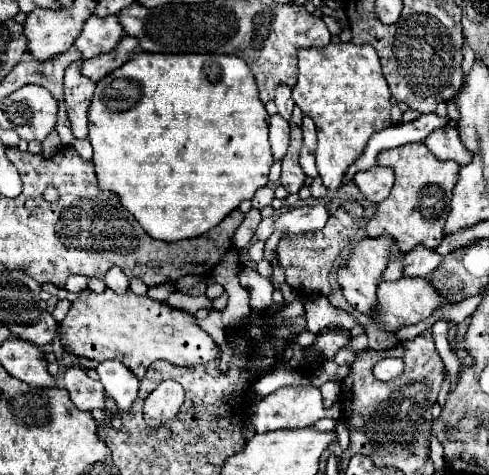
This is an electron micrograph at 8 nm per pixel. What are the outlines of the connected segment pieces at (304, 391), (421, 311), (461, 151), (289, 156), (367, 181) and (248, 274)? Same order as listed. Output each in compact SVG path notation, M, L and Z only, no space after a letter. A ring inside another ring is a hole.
M314 385L308 387L282 387L270 395L266 395L264 399L260 399L254 407L252 413L252 423L256 433L268 433L268 431L276 431L276 429L284 429L284 427L312 427L318 419L330 417L330 419L338 419L342 415L342 405L334 403L330 409L324 409L322 401L320 401L320 391Z
M398 279L398 281L382 281L378 283L378 301L376 301L376 315L374 321L380 329L388 333L396 333L400 327L414 325L418 321L428 319L438 307L442 307L446 301L436 293L436 289L430 285L430 281L424 279Z
M444 125L436 131L432 131L426 139L424 145L434 153L436 159L440 161L456 161L458 165L468 165L470 157L468 157L468 149L462 147L458 129Z
M290 141L288 153L282 159L282 179L280 179L280 183L284 185L284 189L288 193L298 193L300 187L304 185L304 179L306 179L304 171L300 169L300 163L298 163L300 147L302 145L292 145L292 141Z
M372 167L370 171L356 173L354 177L356 187L368 199L370 203L380 203L390 195L390 189L394 185L394 173L388 167Z
M244 267L240 269L240 285L250 293L252 301L250 301L250 307L256 309L256 311L262 311L262 309L268 309L274 301L272 301L272 291L274 291L274 285L272 281L264 279L262 275L258 275L254 269L250 267Z

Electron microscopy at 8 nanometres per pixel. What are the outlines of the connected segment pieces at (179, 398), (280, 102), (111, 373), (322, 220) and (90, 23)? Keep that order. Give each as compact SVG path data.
M162 381L150 397L144 401L144 419L148 427L158 427L160 423L172 419L180 405L184 403L184 391L176 381Z
M276 87L276 97L274 103L278 107L278 115L282 115L286 121L290 121L292 117L292 109L294 109L294 101L290 97L290 87Z
M102 361L96 367L104 391L116 401L122 411L128 411L138 397L138 377L120 361Z
M308 201L304 205L298 205L276 219L276 229L284 233L306 233L324 229L330 217L330 207L332 203L322 203L322 201Z
M96 15L88 17L80 37L76 39L76 47L82 51L84 59L92 59L104 53L112 53L114 47L126 37L126 31L118 19L118 15L100 19Z

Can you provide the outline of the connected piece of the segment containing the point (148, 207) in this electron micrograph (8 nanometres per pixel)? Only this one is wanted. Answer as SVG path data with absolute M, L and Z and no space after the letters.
M134 53L130 61L126 61L120 69L112 71L104 81L96 83L96 93L88 111L90 119L90 143L94 149L94 171L100 189L112 191L120 197L122 205L136 217L142 229L160 241L182 241L200 237L206 231L214 229L224 217L228 217L244 199L252 199L254 193L268 183L268 171L274 163L270 155L270 141L268 141L268 123L270 115L264 109L264 103L258 97L258 85L252 77L252 71L240 57L234 55L174 55L174 53Z

